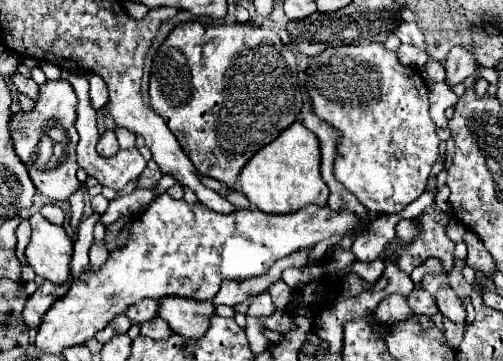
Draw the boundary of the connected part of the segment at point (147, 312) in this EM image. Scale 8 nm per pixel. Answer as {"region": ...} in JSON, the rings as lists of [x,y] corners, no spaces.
{"region":[[[142,300],[142,304],[136,304],[134,308],[130,308],[130,312],[126,312],[126,316],[134,324],[148,322],[148,320],[152,320],[152,318],[158,316],[158,302],[154,302],[154,300]]]}

